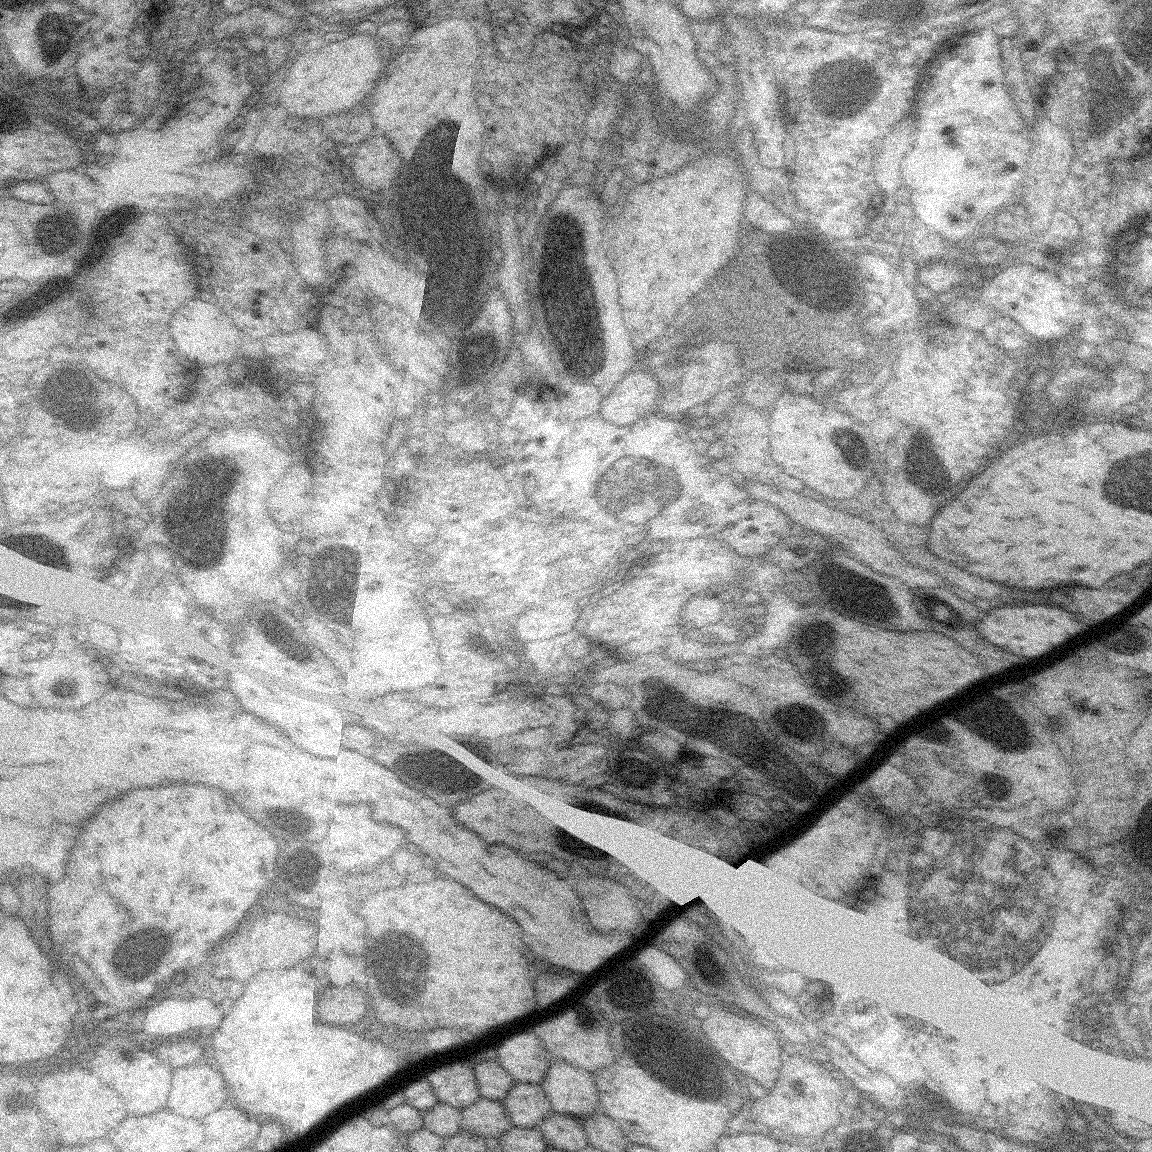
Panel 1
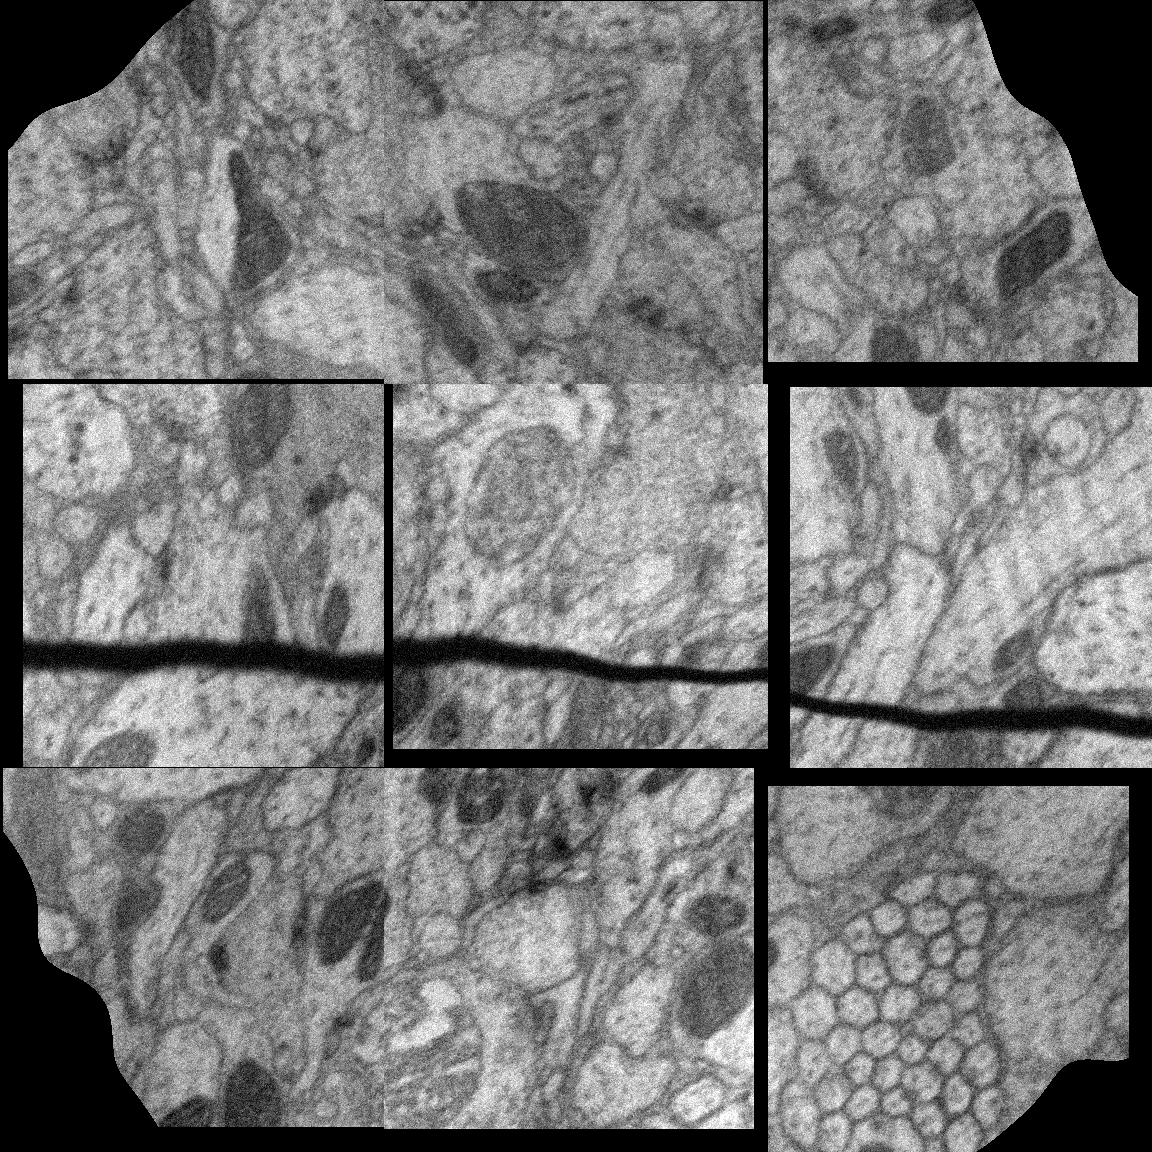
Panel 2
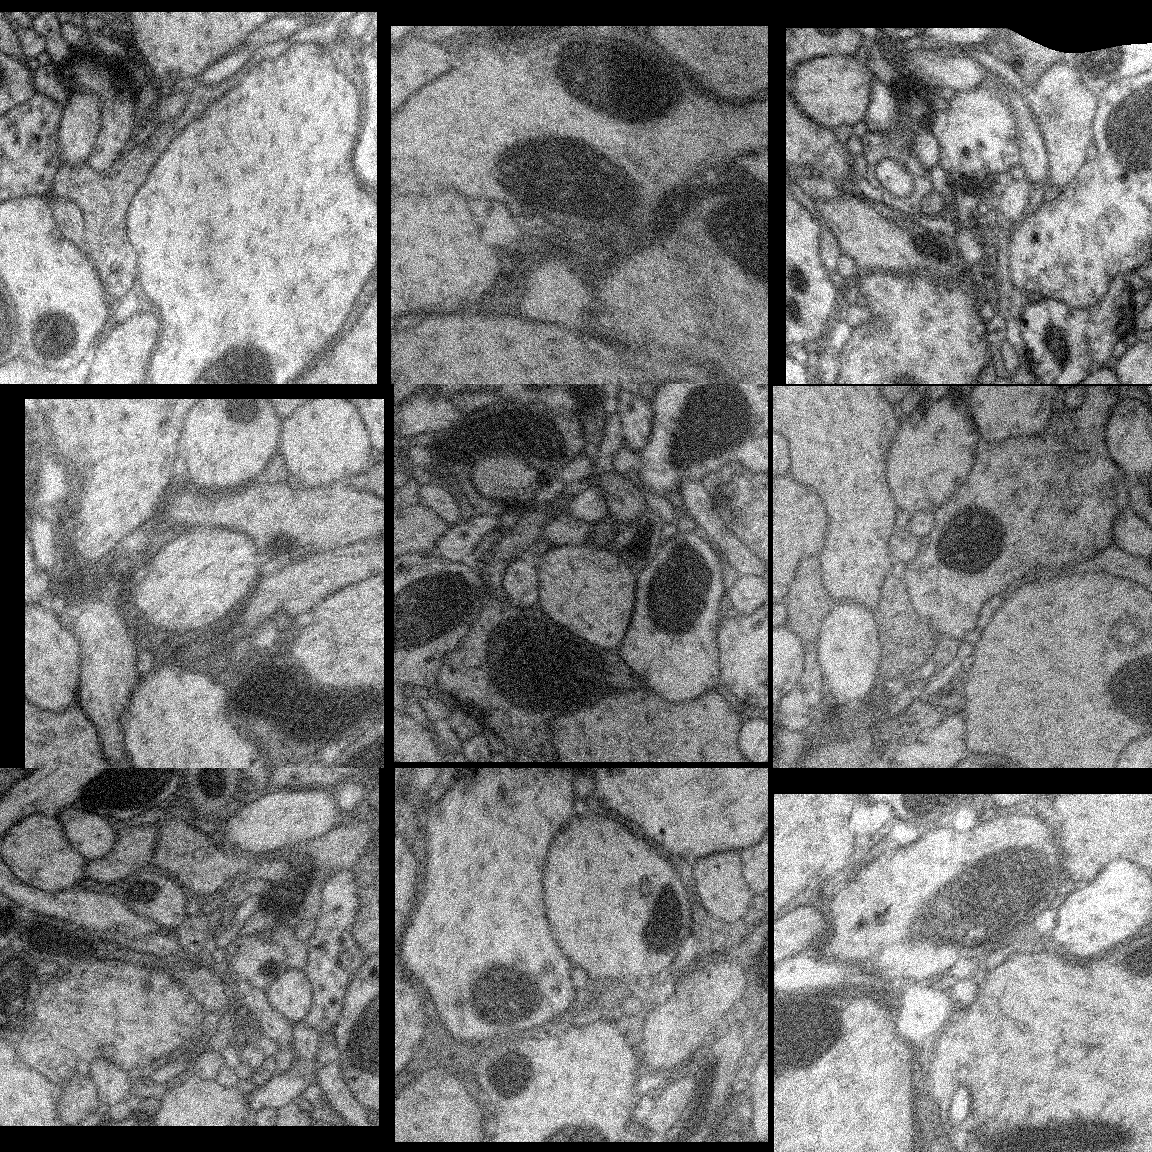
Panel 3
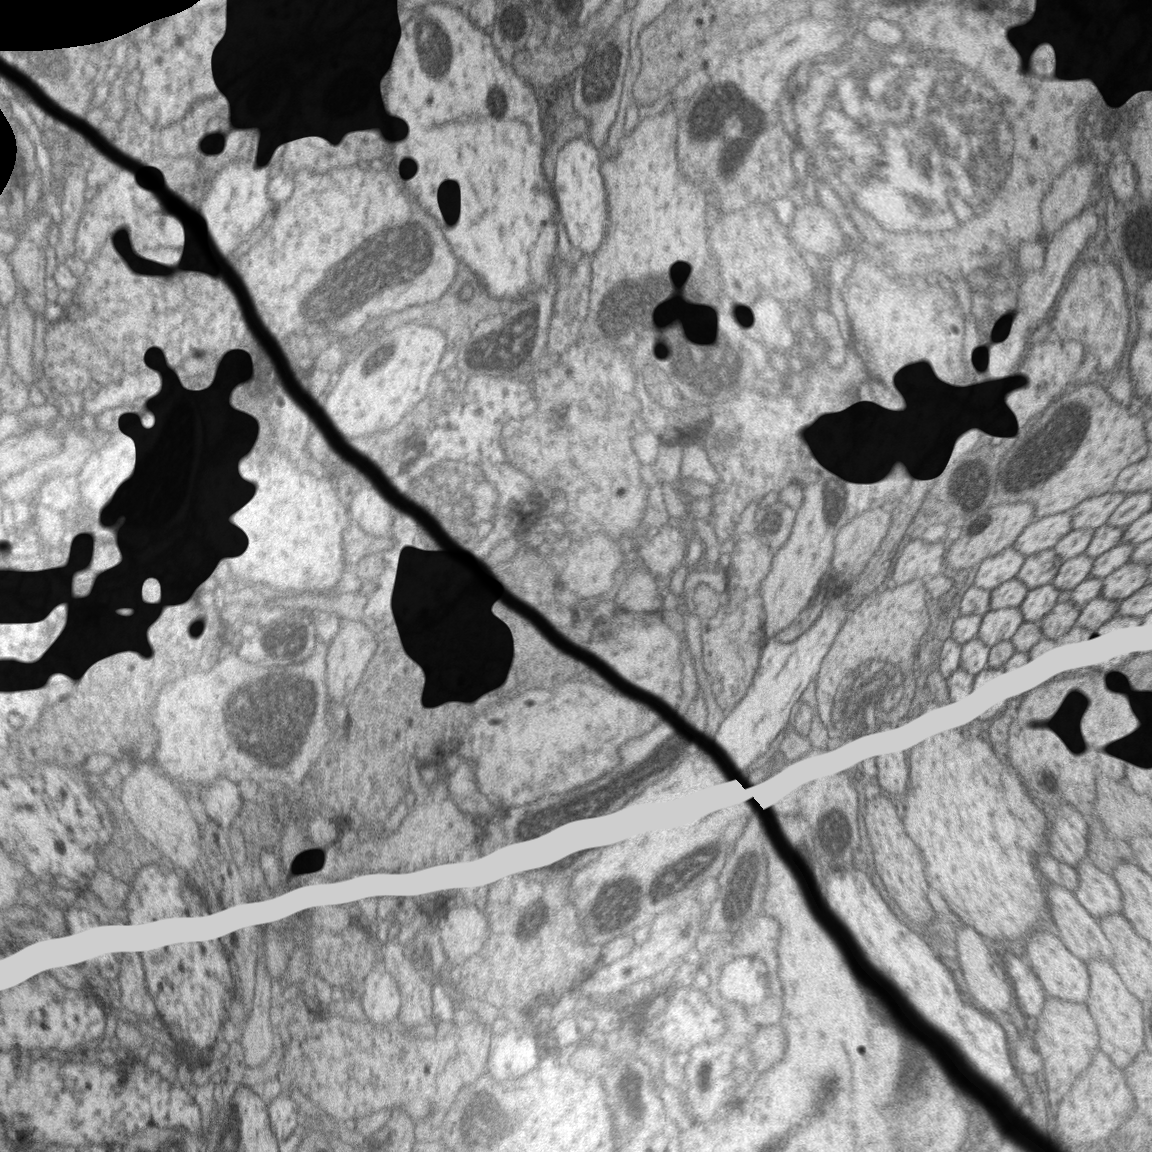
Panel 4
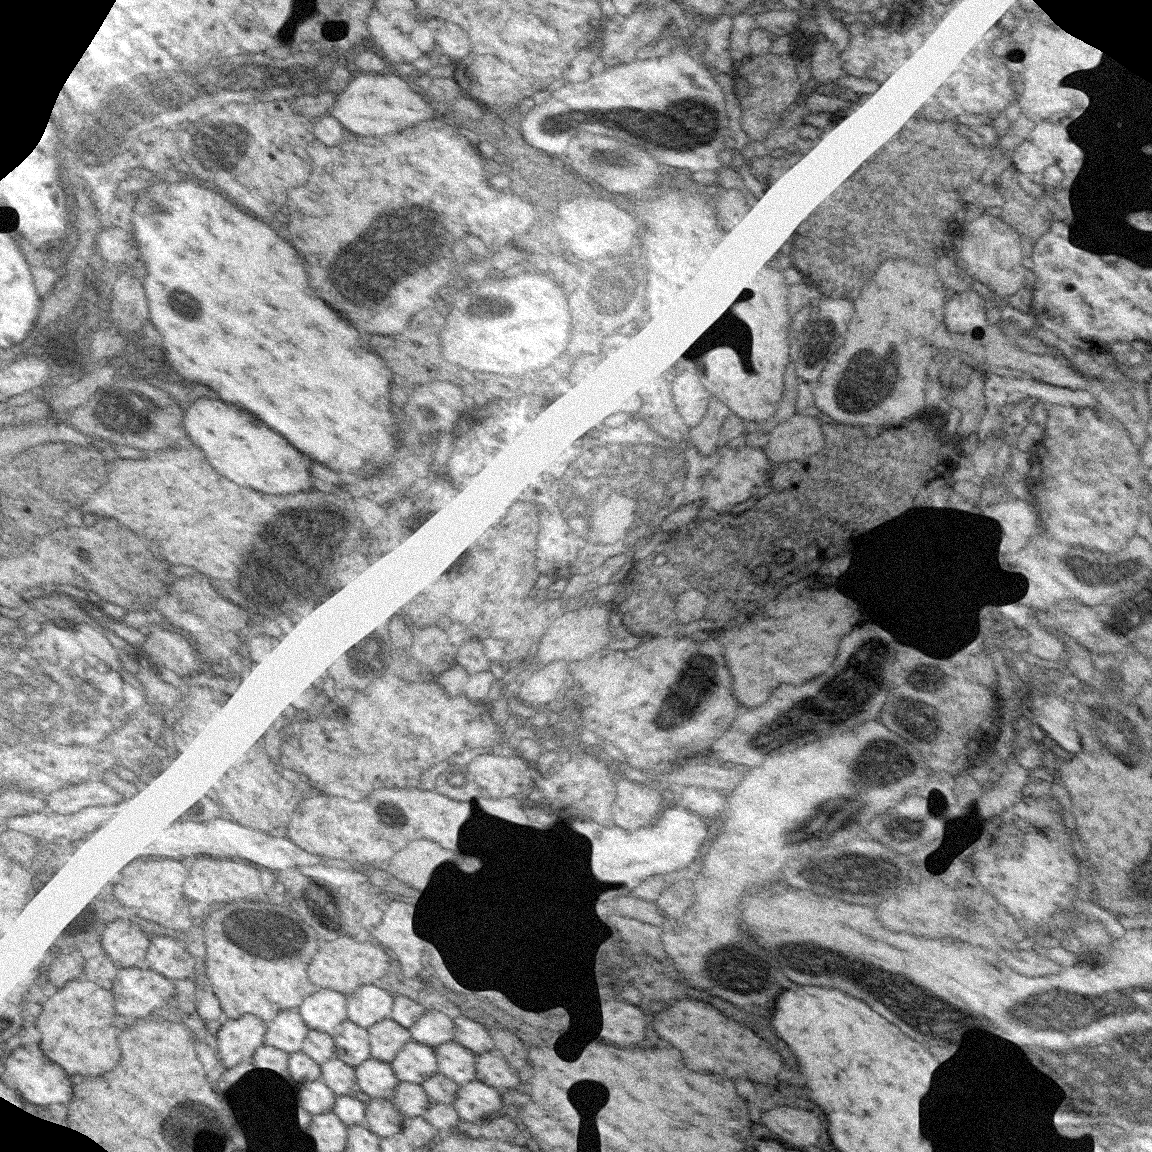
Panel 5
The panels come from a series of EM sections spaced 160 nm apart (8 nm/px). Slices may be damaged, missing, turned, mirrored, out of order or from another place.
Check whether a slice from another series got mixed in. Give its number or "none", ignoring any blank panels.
3

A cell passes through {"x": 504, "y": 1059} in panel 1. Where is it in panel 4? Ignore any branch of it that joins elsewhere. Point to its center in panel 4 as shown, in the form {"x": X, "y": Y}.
{"x": 997, "y": 570}

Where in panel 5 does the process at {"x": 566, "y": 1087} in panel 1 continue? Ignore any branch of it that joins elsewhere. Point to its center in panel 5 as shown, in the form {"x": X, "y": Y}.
{"x": 325, "y": 1010}

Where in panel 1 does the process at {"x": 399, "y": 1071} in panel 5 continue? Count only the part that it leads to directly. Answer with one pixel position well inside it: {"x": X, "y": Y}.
{"x": 453, "y": 1081}

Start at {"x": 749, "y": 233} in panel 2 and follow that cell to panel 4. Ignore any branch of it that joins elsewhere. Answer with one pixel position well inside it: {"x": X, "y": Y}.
{"x": 416, "y": 1001}

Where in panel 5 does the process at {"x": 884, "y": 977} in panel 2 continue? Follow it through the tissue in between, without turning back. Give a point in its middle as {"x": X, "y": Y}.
{"x": 386, "y": 1039}

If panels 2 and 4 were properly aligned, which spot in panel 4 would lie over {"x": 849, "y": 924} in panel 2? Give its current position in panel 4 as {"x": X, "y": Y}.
{"x": 965, "y": 603}

